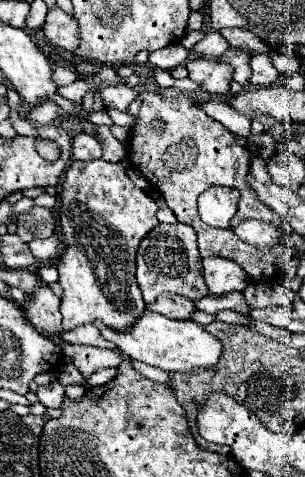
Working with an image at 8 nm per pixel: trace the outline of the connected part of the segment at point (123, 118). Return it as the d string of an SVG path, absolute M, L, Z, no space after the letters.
M106 108L106 112L114 120L114 124L118 124L122 128L132 128L136 124L136 116L129 115L126 112L116 112L116 110L110 110L110 108Z

